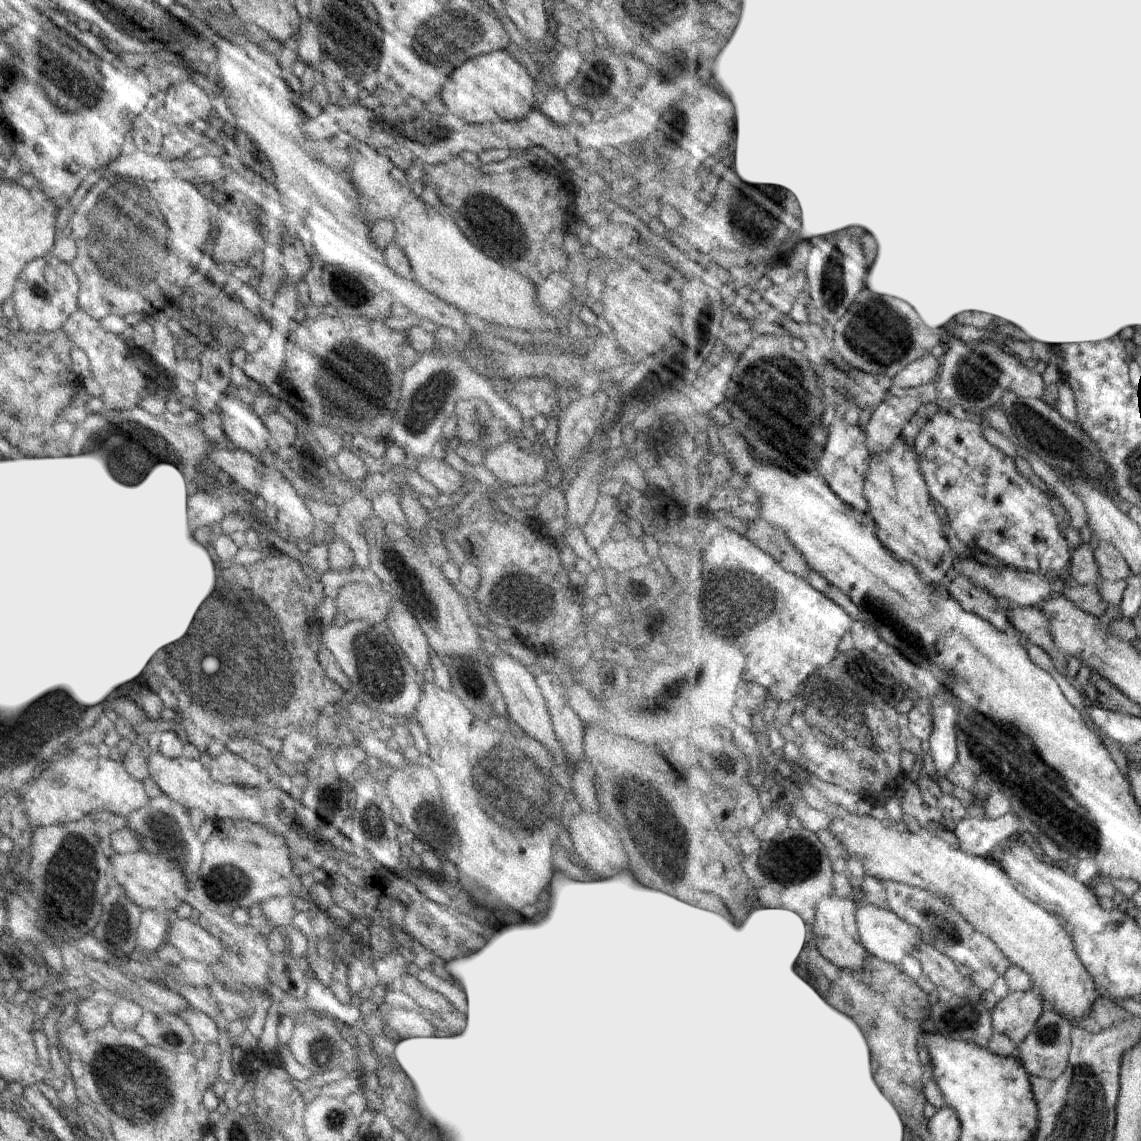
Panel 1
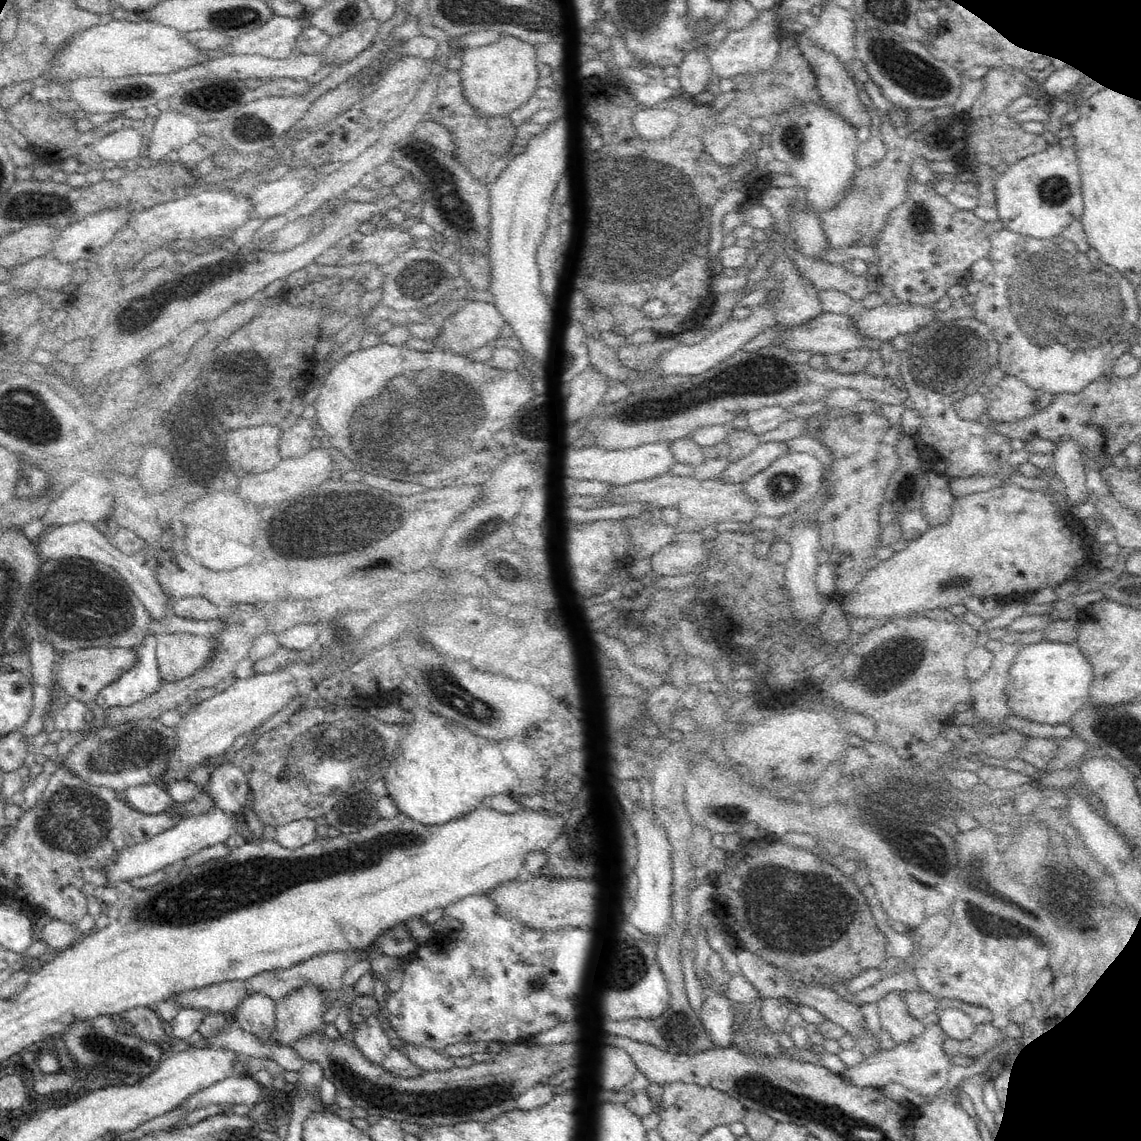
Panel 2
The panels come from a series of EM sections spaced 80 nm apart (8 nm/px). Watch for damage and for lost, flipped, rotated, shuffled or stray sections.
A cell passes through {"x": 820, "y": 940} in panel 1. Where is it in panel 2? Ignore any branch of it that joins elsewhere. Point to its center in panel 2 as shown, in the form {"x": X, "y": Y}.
{"x": 82, "y": 674}

